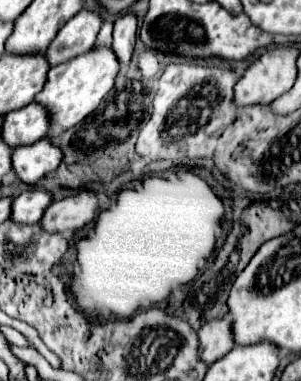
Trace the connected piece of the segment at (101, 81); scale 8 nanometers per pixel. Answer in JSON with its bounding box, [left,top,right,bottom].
[36,47,118,131]

